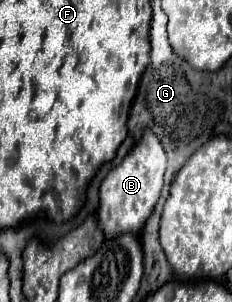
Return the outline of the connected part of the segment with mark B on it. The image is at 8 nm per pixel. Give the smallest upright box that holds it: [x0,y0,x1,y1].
[98,131,166,237]

